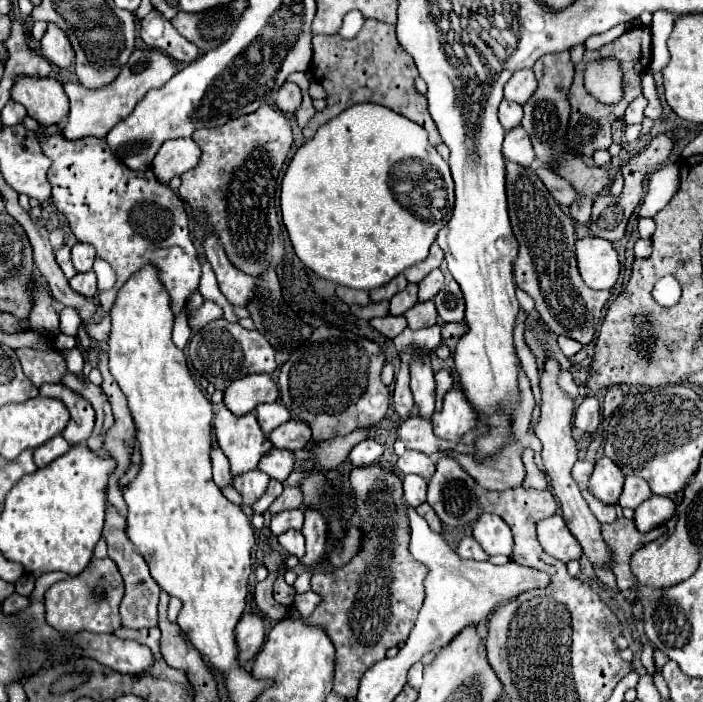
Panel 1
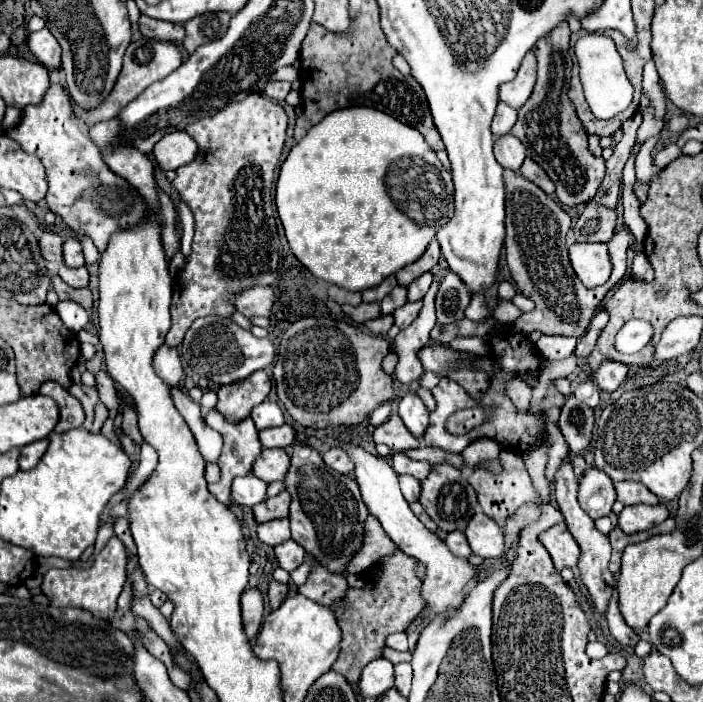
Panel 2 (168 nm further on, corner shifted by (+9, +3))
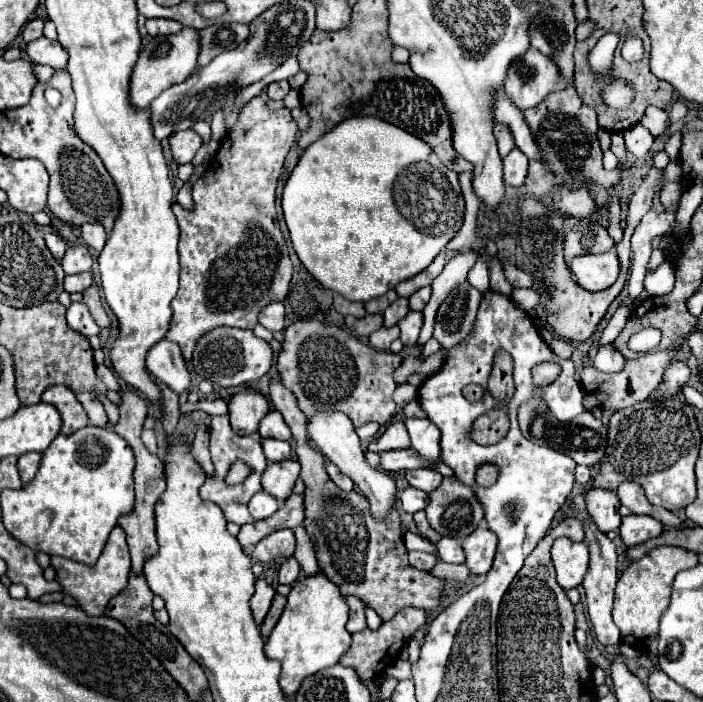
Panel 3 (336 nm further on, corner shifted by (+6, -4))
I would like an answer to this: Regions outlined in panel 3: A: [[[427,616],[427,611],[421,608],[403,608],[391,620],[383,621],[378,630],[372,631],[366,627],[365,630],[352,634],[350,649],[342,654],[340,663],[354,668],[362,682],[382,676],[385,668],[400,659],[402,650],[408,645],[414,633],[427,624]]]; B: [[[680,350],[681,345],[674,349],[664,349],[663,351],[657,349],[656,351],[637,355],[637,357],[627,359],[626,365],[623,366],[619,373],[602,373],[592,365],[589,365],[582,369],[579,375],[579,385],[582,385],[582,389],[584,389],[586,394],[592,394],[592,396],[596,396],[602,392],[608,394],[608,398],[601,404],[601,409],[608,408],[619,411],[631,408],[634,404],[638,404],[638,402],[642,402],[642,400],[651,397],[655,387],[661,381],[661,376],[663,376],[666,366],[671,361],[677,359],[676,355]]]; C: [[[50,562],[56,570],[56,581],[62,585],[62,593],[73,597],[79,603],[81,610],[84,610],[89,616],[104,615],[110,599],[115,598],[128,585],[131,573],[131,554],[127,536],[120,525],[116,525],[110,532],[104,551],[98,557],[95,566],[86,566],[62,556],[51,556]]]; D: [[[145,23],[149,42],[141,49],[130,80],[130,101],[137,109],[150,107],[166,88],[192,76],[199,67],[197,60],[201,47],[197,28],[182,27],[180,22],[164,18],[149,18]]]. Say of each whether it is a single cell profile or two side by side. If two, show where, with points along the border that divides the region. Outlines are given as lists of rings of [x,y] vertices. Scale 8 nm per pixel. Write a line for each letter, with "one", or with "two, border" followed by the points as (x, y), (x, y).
A: one
B: one
C: one
D: two, border (182, 29), (175, 33), (159, 34), (150, 38)

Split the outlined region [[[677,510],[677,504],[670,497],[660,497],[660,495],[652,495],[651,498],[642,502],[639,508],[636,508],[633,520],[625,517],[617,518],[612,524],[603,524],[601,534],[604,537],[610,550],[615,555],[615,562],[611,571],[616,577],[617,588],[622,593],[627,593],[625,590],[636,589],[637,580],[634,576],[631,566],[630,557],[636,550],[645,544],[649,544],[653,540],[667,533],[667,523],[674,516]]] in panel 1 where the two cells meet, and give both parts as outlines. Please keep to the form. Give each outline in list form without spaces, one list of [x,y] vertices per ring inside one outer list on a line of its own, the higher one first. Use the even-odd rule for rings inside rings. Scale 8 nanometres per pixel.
[[[652,495],[651,498],[642,502],[642,505],[635,510],[633,522],[636,530],[646,533],[657,526],[667,525],[668,521],[676,513],[676,510],[677,504],[670,497]]]
[[[625,517],[617,518],[612,524],[602,525],[602,537],[615,555],[611,571],[616,577],[617,588],[620,592],[627,593],[625,590],[630,588],[634,590],[637,587],[636,576],[630,566],[632,554],[641,546],[663,536],[664,533],[667,533],[667,525],[657,526],[650,532],[641,533],[636,530],[633,520]]]

